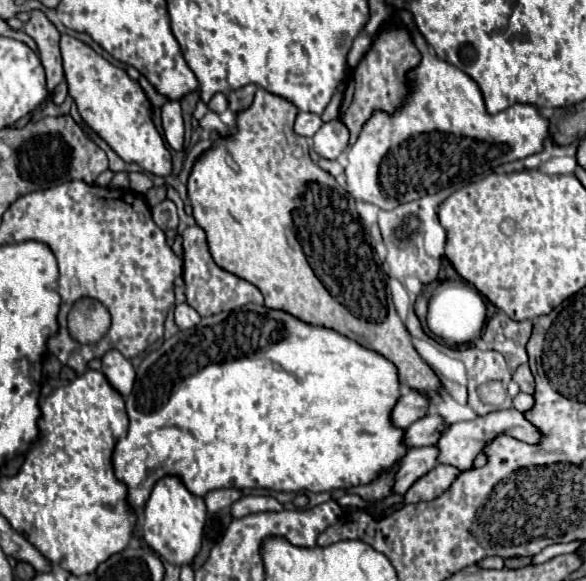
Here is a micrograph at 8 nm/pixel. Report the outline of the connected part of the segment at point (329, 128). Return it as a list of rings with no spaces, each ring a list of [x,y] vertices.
[[[339,119],[323,123],[323,127],[313,135],[313,149],[325,159],[339,159],[339,155],[347,149],[349,131],[339,123]]]

